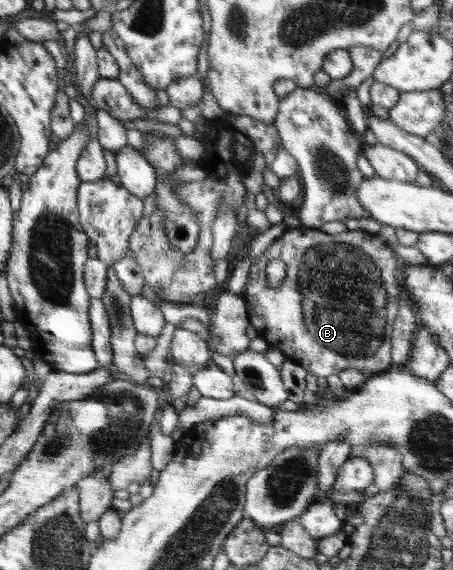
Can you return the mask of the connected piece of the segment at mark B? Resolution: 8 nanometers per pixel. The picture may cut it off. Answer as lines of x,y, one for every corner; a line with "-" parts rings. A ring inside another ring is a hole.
312,227
289,228
268,246
250,269
242,295
249,324
270,348
278,348
286,359
302,366
307,374
316,378
328,378
342,373
342,370
384,370
392,365
393,322
404,292
399,276
400,262
391,247
366,231
325,234
-
272,259
281,260
286,265
286,277
277,288
268,286
265,279
265,268

